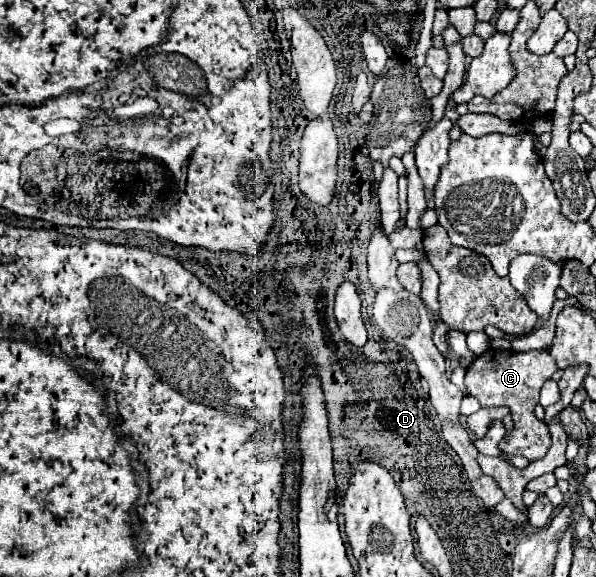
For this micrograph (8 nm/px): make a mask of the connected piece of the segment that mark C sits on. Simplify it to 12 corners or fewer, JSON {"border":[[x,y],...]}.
{"border":[[494,350],[466,368],[466,390],[510,408],[498,448],[530,462],[550,434],[534,416],[558,368],[548,352]]}

